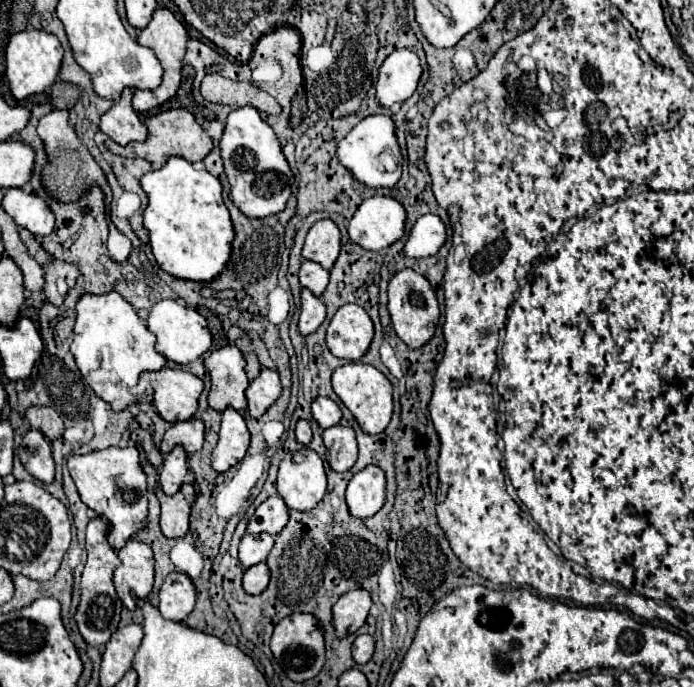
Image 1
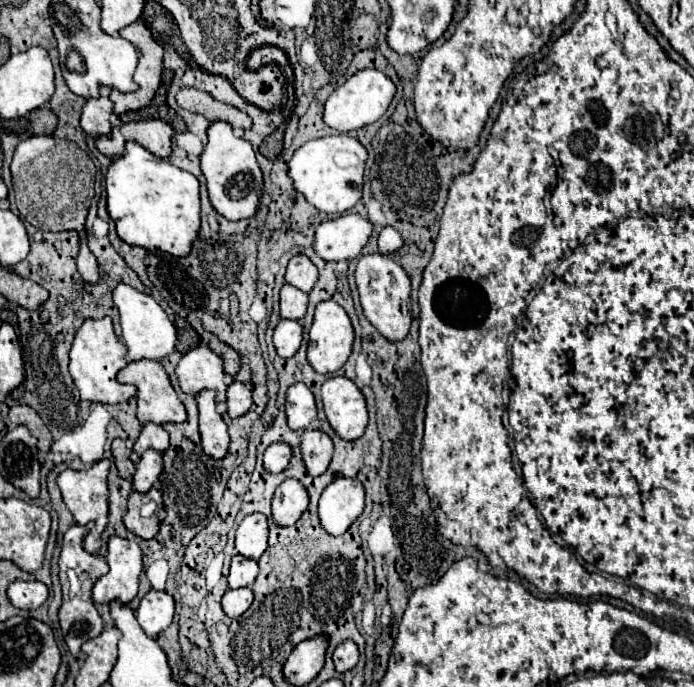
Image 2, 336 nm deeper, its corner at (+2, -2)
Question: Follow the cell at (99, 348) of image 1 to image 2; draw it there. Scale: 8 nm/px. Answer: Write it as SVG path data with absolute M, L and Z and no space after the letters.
M104 316L102 320L84 320L70 348L70 374L76 388L80 390L80 398L100 404L120 404L132 398L136 394L136 388L130 384L120 384L116 380L118 370L126 364L126 344L122 344L122 340L116 336L112 318Z

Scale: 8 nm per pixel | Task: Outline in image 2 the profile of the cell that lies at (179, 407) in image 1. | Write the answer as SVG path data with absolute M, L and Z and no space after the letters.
M138 360L138 362L130 362L126 368L122 368L116 376L118 382L124 384L134 384L138 388L136 400L138 400L138 420L140 424L166 424L166 422L182 422L186 420L186 408L182 404L182 400L178 398L178 394L174 392L170 378L164 370L164 366L156 360Z

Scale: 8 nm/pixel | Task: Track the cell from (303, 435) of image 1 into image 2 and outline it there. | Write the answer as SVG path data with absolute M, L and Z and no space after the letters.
M274 442L264 452L264 468L268 472L282 472L292 456L292 448L286 442Z

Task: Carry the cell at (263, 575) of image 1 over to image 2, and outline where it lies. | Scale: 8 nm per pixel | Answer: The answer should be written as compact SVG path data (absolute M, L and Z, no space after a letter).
M236 588L236 590L228 590L222 598L222 608L228 616L240 616L244 614L250 604L254 600L254 592L250 588Z

